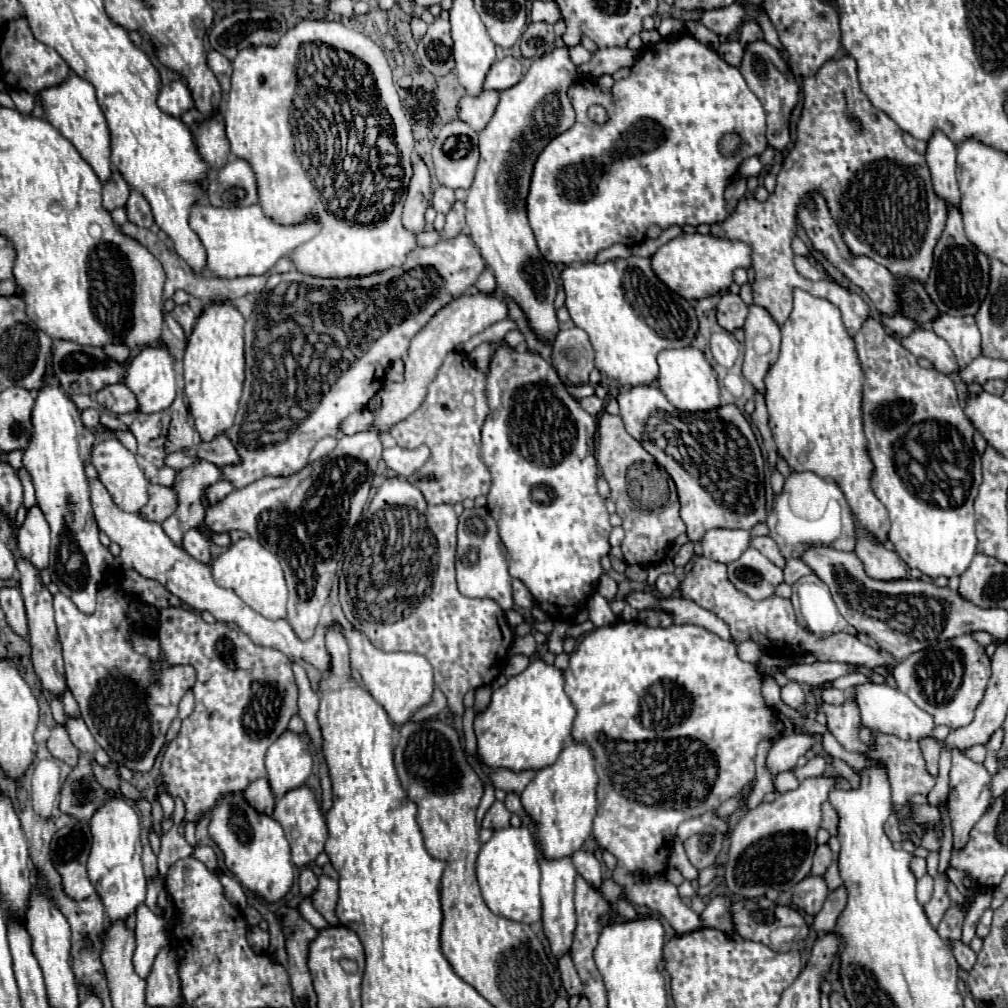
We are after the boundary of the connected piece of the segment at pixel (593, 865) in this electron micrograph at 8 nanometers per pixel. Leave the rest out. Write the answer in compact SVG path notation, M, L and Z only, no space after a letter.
M579 849L577 853L571 855L571 859L573 859L573 865L575 865L577 873L579 873L591 887L599 889L599 887L601 887L601 865L599 865L599 861L595 859L595 855L589 853L589 851Z

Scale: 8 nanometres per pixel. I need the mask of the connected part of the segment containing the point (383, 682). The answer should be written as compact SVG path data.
M355 629L345 631L345 637L347 637L349 649L351 649L351 667L361 673L367 691L387 711L389 719L395 725L409 721L413 713L417 713L423 705L431 703L433 669L423 655L417 655L417 653L385 653L385 651L373 647L367 641L367 637L363 637Z

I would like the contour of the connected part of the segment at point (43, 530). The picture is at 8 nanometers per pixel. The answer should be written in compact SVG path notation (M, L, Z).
M37 505L27 509L27 517L17 533L17 549L37 569L45 569L49 561L49 523Z

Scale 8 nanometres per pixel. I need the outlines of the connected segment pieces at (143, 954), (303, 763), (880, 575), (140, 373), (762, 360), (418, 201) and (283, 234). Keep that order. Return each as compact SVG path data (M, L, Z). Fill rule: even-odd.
M143 903L137 909L137 927L135 927L135 939L137 939L137 949L133 955L133 965L135 971L141 977L149 975L149 969L153 965L153 959L157 951L165 945L169 945L169 925L165 919L153 915L149 907Z
M287 729L267 749L265 767L275 797L281 797L285 791L303 785L311 775L313 769L311 743L307 741L307 737Z
M857 529L857 547L855 547L857 557L865 565L865 573L869 577L879 579L879 581L895 581L895 579L905 579L907 569L901 557L895 551L885 549L879 545L869 533L863 529Z
M165 345L145 347L131 361L127 377L125 377L123 383L137 395L141 413L165 411L173 403L173 399L177 397L177 373L175 373L175 359L173 359L173 355L169 353L169 349Z
M757 305L749 307L749 317L745 321L745 379L763 393L763 377L769 367L777 361L781 343L781 331L771 319L771 315Z
M417 159L413 165L413 175L407 189L407 199L403 207L403 225L413 233L425 229L425 209L431 201L431 175L423 159Z
M197 203L189 217L191 229L199 235L207 251L207 269L217 277L245 277L245 275L265 275L275 263L291 255L293 249L309 241L321 231L321 223L315 215L309 215L297 225L281 225L265 217L261 205L249 207L213 207L209 203Z

